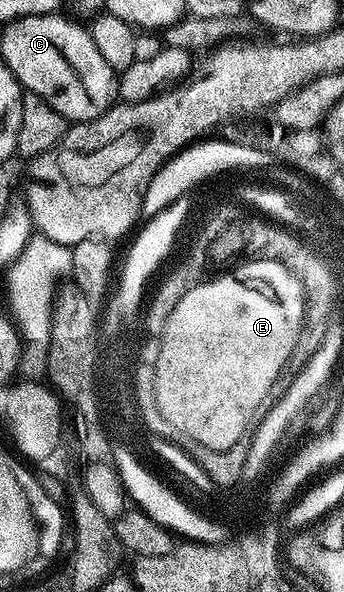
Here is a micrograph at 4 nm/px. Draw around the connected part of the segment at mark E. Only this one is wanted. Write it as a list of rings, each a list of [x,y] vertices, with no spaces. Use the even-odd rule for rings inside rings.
[[[249,259],[237,266],[239,267],[234,273],[225,273],[222,277],[214,276],[212,279],[206,279],[179,299],[178,305],[171,311],[168,320],[169,331],[161,337],[163,339],[161,369],[157,369],[155,378],[157,397],[161,397],[161,409],[165,409],[165,413],[169,413],[169,421],[172,421],[172,426],[176,426],[183,435],[191,435],[191,439],[199,439],[199,443],[203,443],[203,447],[212,449],[229,449],[236,441],[242,440],[246,436],[244,434],[245,424],[248,423],[249,416],[257,408],[262,408],[267,391],[271,387],[271,383],[275,383],[275,375],[279,375],[279,371],[287,363],[287,359],[295,347],[295,339],[299,339],[299,331],[305,321],[305,292],[297,276],[291,271],[287,271],[287,267],[283,267],[283,263],[268,259]]]

